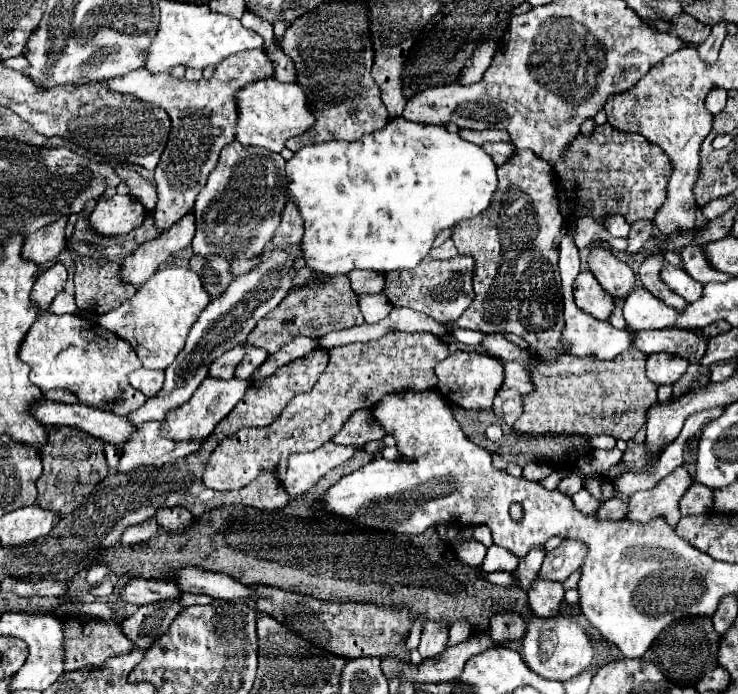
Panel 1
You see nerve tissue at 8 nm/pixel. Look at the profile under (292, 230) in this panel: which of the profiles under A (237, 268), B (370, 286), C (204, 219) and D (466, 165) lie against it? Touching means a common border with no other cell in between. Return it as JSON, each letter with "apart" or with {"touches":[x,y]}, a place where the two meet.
{"A":"apart","B":"apart","C":{"touches":[278,224]},"D":{"touches":[301,219]}}

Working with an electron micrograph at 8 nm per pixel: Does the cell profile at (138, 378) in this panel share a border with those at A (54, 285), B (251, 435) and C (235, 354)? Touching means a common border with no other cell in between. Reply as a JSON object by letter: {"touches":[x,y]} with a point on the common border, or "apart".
{"A":"apart","B":"apart","C":"apart"}

